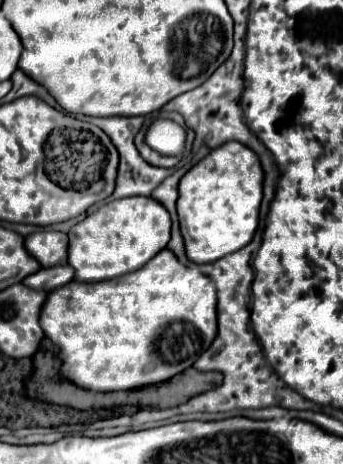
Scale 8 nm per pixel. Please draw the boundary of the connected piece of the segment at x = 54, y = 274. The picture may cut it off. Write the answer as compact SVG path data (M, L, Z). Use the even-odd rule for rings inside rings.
M60 265L60 267L48 267L32 273L32 277L26 277L22 283L32 287L32 289L42 289L42 291L54 291L74 279L74 269L70 265Z

